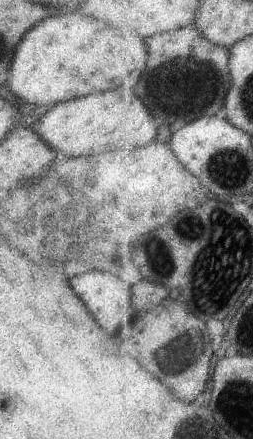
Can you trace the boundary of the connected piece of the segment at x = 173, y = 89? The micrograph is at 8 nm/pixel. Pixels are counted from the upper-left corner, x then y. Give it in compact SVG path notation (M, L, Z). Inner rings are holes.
M193 26L149 37L147 45L151 59L135 91L153 111L183 109L183 111L161 111L155 115L157 119L165 121L165 125L169 125L171 133L185 127L181 123L191 123L200 117L213 116L223 108L233 83L230 47L215 45Z

